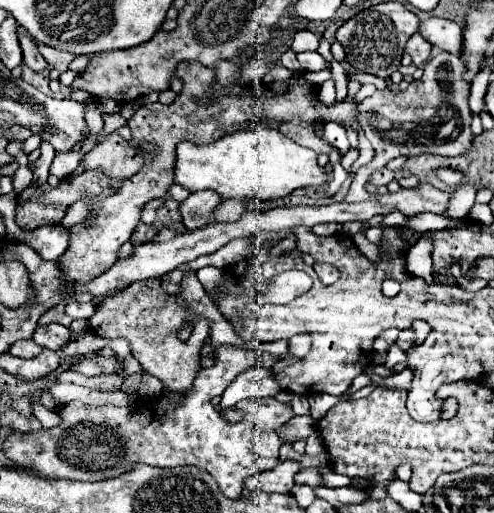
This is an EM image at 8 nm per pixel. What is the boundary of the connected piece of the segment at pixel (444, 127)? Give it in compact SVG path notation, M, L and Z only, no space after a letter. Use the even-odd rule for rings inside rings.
M439 51L425 65L421 79L409 83L405 91L377 91L375 95L359 103L357 121L363 127L367 139L371 141L375 157L371 163L357 170L345 202L356 203L371 198L373 195L365 189L369 173L385 167L395 157L413 157L419 153L457 157L471 149L473 115L467 105L471 85L463 83L463 75L459 75L459 71L463 71L463 67L459 67L459 57Z

